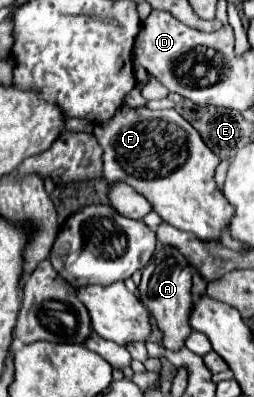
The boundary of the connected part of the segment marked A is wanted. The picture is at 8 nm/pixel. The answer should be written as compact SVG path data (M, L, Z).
M167 248L167 250L169 250L169 256L155 256L143 268L143 278L139 282L139 300L149 310L151 318L161 330L163 346L167 350L181 350L185 346L187 336L191 334L189 314L193 308L193 298L191 298L193 268L183 256L179 256L179 252L175 252L175 248Z

